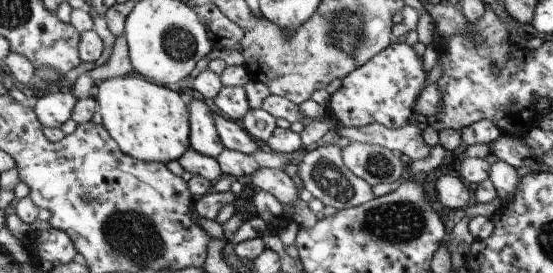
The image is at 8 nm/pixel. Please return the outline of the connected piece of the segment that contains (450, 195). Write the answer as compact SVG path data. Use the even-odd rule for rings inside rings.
M445 174L434 183L434 193L442 205L464 210L474 202L474 193L467 184L462 177Z

